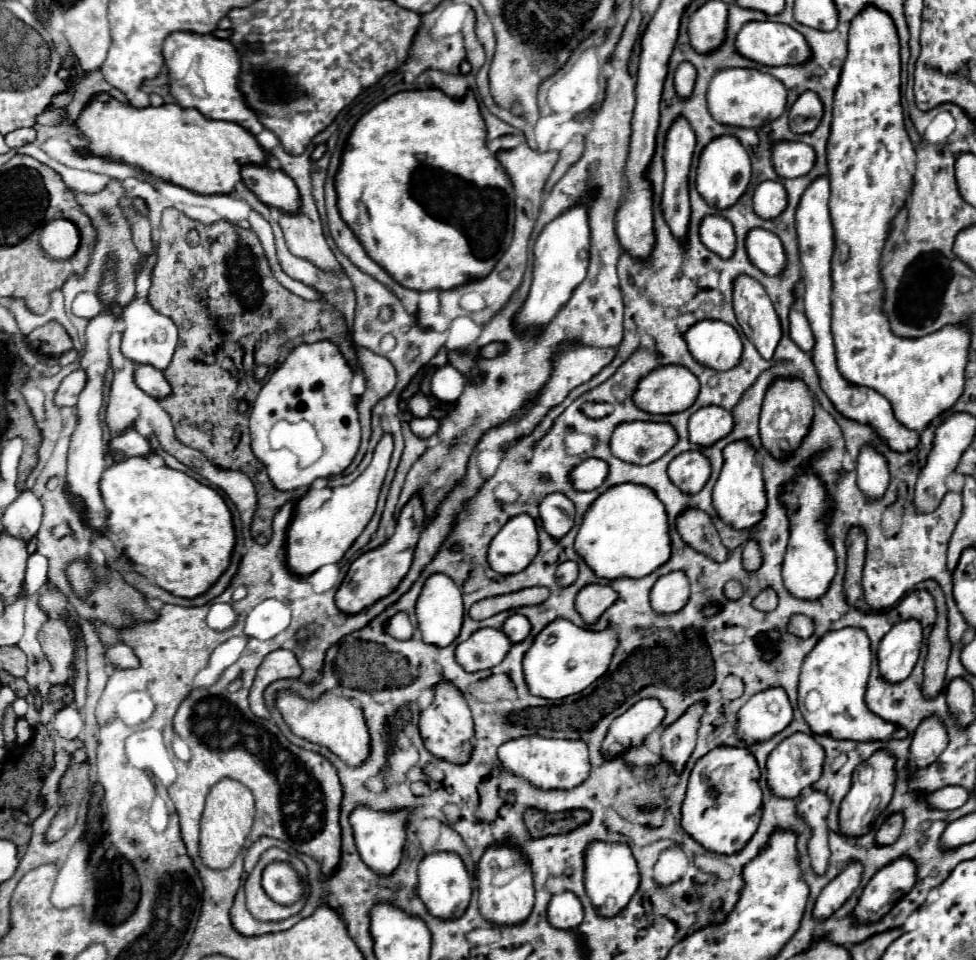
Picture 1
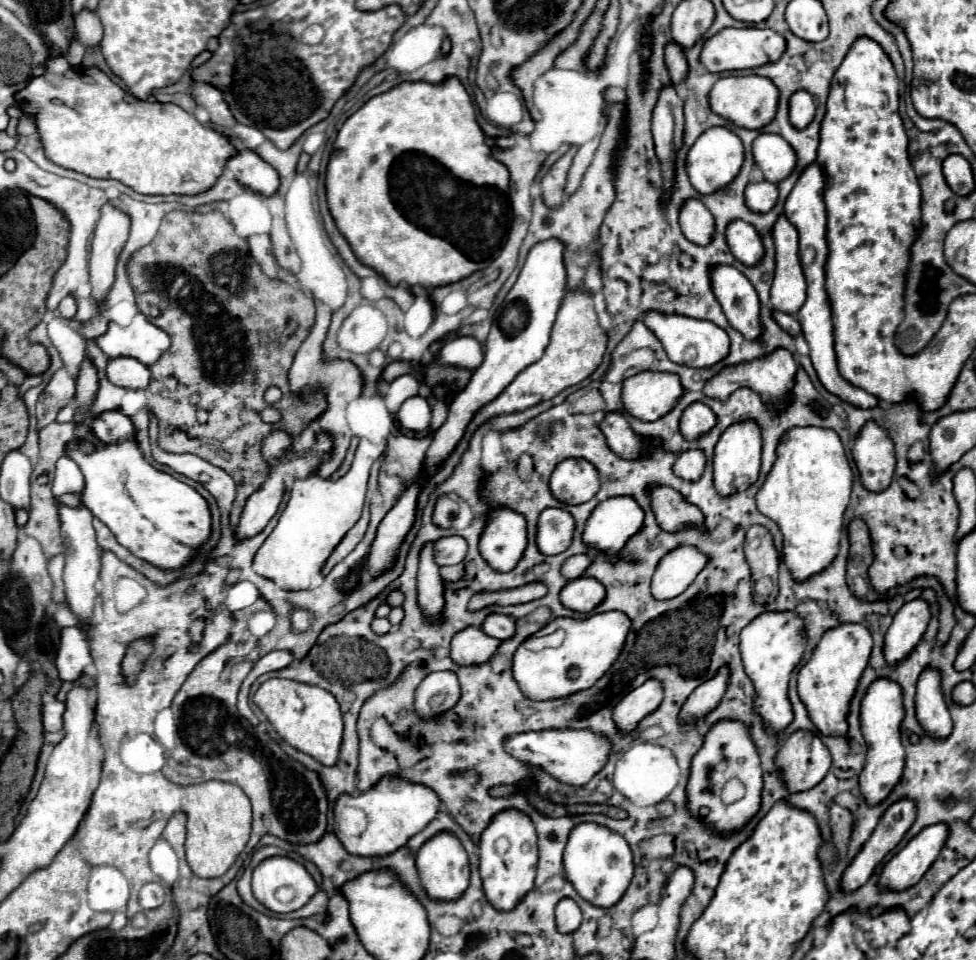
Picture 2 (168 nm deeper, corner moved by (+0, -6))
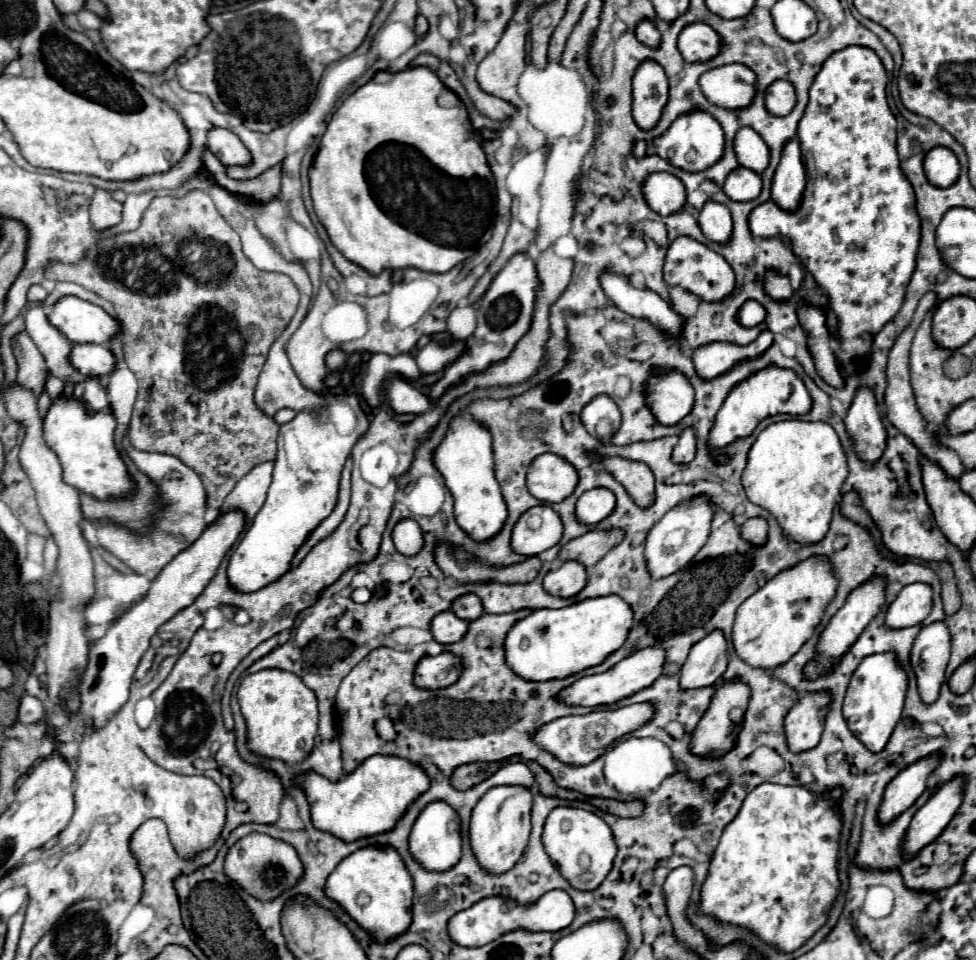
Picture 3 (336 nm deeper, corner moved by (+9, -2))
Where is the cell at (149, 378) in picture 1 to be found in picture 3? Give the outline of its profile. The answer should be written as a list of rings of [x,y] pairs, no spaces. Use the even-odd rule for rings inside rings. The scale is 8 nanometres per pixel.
[[[96,343],[72,345],[68,361],[76,371],[80,371],[86,377],[110,375],[116,365],[116,357],[112,357],[110,349],[106,345],[96,345]]]

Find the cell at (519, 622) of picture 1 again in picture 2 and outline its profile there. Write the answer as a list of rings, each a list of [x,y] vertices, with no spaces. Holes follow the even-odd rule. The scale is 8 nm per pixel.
[[[493,613],[485,619],[485,625],[483,625],[483,631],[499,641],[507,641],[515,635],[515,619],[513,617],[507,617],[507,615],[499,615],[499,613]]]

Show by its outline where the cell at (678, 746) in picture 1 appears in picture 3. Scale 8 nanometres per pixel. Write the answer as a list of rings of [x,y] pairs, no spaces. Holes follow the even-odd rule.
[[[710,631],[704,639],[690,647],[688,659],[680,671],[680,687],[708,687],[722,679],[728,665],[728,643],[722,631]]]

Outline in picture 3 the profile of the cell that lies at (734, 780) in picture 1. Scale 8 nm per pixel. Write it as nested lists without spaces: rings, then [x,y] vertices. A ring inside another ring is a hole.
[[[730,679],[730,681],[722,681],[716,687],[716,693],[712,697],[712,703],[708,707],[708,713],[704,713],[704,717],[700,719],[700,725],[696,727],[696,733],[692,735],[692,753],[696,755],[724,755],[728,749],[732,749],[734,741],[736,741],[736,733],[740,731],[742,723],[736,723],[730,715],[732,709],[746,709],[748,705],[748,697],[750,697],[750,689],[746,683],[742,683],[740,679]]]

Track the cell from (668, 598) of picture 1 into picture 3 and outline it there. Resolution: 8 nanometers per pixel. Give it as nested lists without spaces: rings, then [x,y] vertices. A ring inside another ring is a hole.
[[[696,495],[678,503],[652,527],[646,539],[646,563],[652,577],[672,575],[676,573],[676,569],[682,569],[692,561],[692,557],[704,547],[710,535],[710,523],[714,513],[716,513],[716,505],[712,503],[712,497]]]

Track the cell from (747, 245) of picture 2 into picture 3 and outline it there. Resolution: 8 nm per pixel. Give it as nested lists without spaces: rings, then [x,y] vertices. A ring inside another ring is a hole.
[[[706,201],[698,211],[698,225],[706,239],[728,241],[728,233],[732,233],[732,217],[728,207],[716,201]]]

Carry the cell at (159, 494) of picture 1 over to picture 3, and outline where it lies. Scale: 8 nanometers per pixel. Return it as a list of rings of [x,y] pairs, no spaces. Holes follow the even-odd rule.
[[[76,397],[54,399],[44,417],[44,439],[60,459],[64,481],[96,499],[126,497],[134,487],[114,447],[114,427],[116,421],[110,409],[94,413],[88,409],[86,401]]]

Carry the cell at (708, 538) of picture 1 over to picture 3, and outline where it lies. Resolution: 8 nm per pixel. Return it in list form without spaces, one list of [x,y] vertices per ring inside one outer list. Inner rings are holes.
[[[598,457],[596,461],[606,471],[610,471],[616,481],[620,481],[624,485],[624,489],[636,501],[636,505],[640,505],[640,507],[652,505],[654,475],[646,463],[624,459],[624,457]]]

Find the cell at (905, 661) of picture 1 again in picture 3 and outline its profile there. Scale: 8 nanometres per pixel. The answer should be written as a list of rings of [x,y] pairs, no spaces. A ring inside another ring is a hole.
[[[928,583],[906,585],[888,609],[886,625],[892,629],[920,625],[932,609],[932,587]]]

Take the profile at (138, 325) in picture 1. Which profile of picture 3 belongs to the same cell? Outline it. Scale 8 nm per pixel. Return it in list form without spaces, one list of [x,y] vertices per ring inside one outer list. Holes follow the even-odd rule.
[[[74,295],[56,301],[48,321],[72,343],[106,343],[120,333],[118,319],[110,317],[102,307]]]

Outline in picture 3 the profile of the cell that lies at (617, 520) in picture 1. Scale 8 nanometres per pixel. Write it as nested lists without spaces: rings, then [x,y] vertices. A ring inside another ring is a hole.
[[[604,487],[588,489],[578,497],[576,519],[586,525],[596,525],[604,517],[608,517],[608,513],[612,513],[614,505],[616,505],[616,497],[610,489]]]

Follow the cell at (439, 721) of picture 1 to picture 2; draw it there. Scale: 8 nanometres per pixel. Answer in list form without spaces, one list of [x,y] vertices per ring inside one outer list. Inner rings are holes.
[[[437,671],[423,679],[415,691],[415,713],[419,719],[435,719],[457,705],[461,697],[459,681],[455,673]]]

